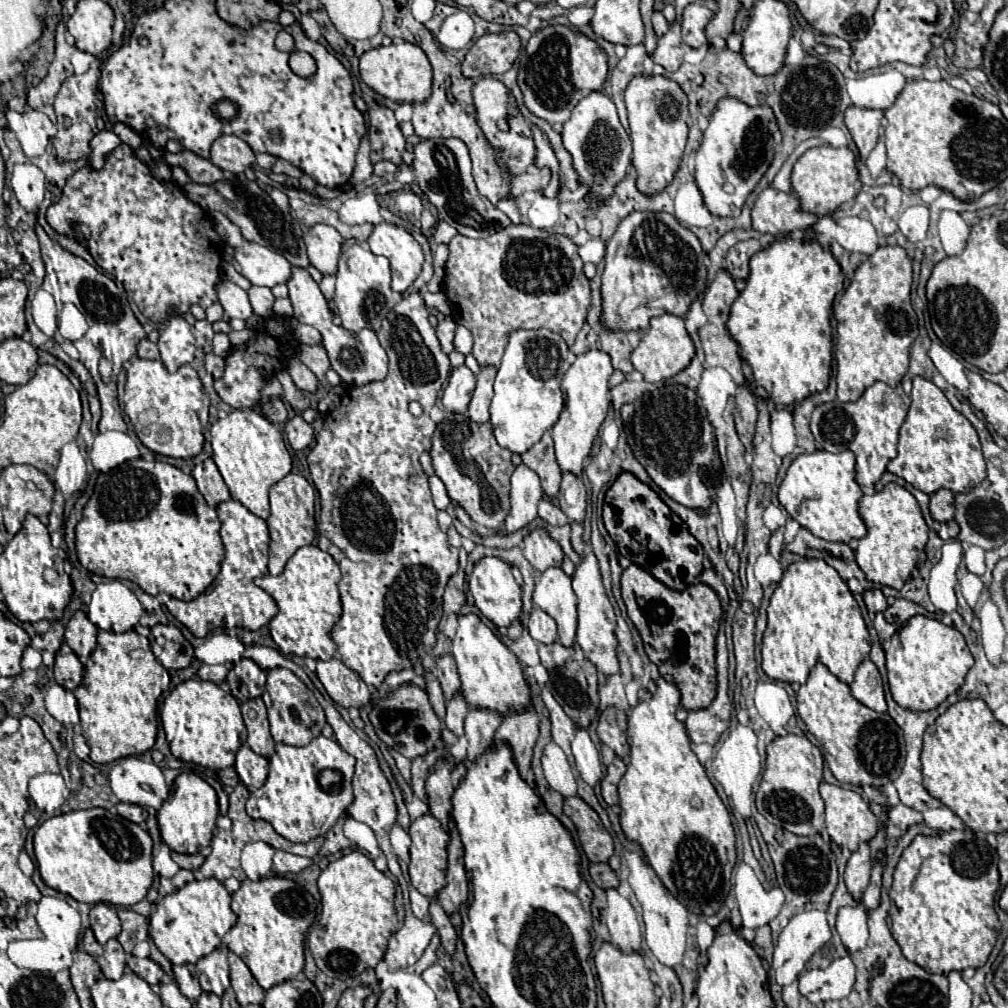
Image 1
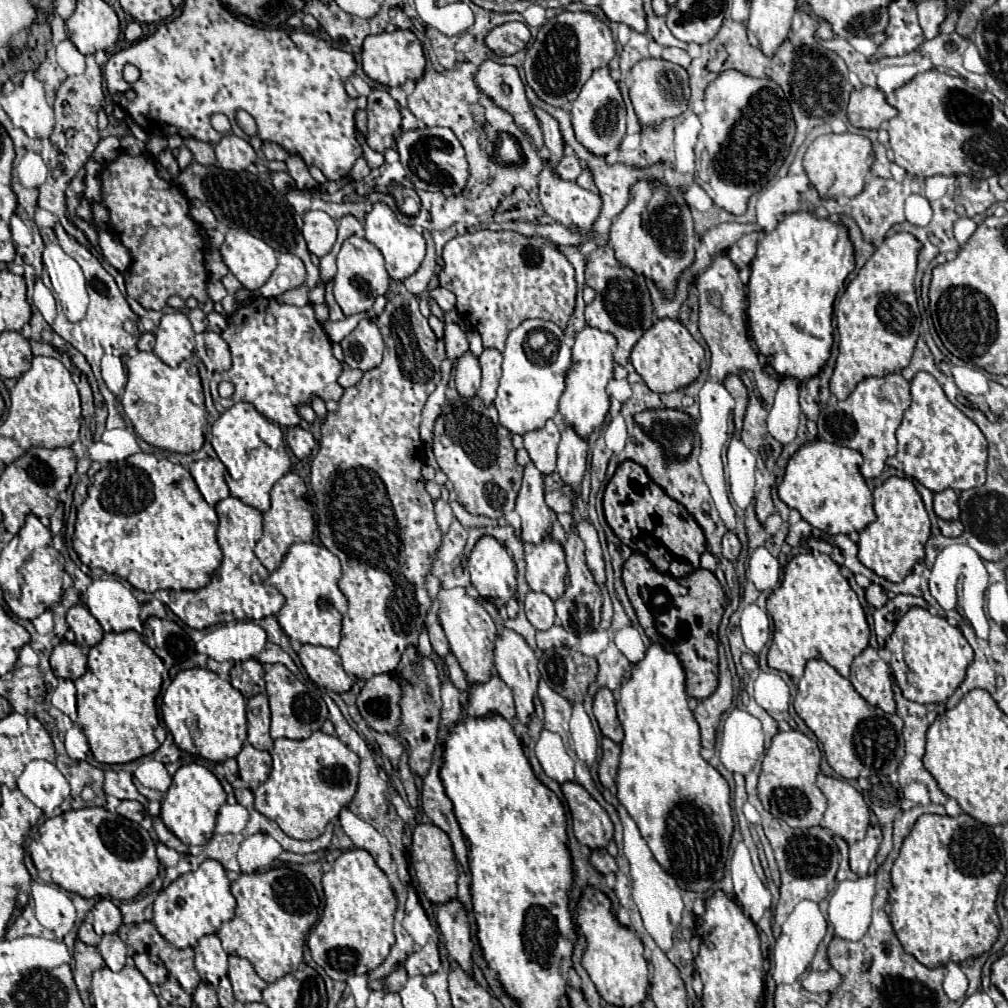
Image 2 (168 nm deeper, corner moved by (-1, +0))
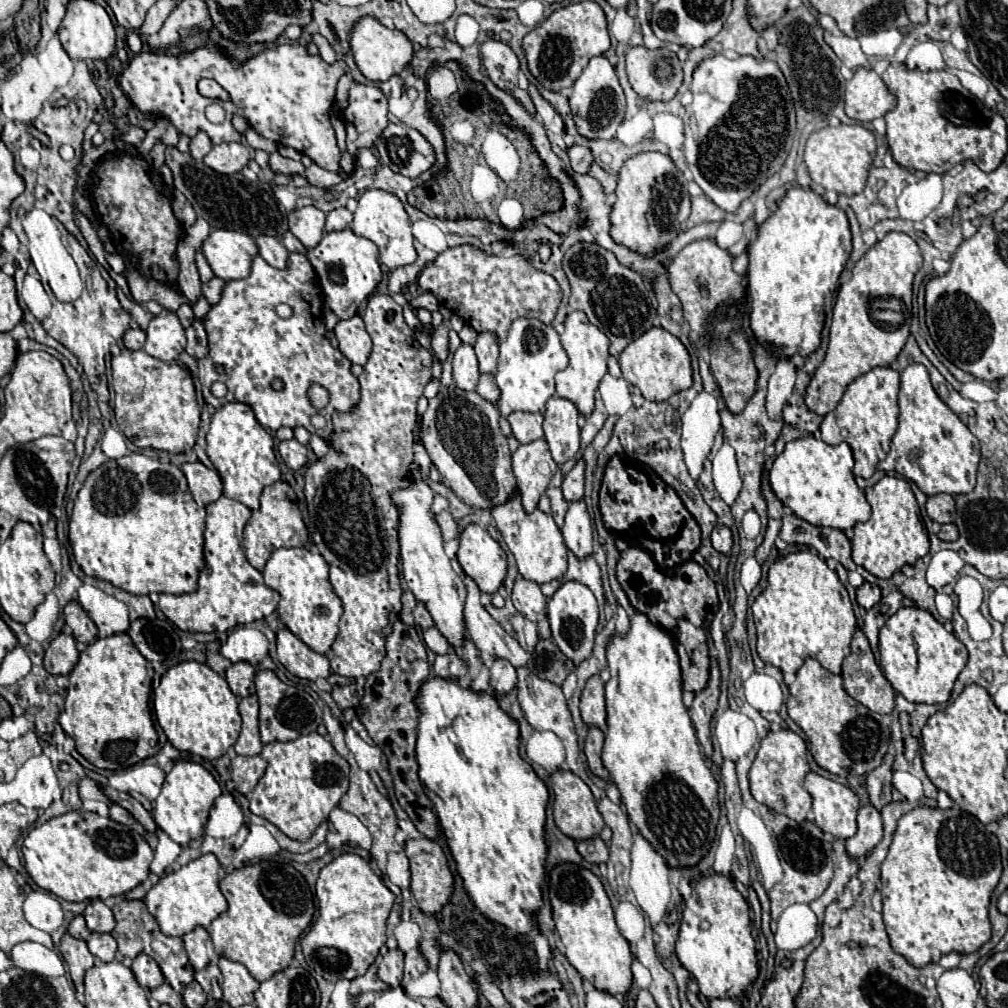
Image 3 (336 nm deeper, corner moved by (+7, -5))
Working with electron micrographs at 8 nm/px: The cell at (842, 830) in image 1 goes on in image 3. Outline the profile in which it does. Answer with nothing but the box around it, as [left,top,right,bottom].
[804,773,860,841]

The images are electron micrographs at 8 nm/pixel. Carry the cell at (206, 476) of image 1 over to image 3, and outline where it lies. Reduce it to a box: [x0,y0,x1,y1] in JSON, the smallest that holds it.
[182,461,222,507]

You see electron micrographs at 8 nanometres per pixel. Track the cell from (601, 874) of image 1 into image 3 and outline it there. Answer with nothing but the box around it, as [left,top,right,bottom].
[576,839,608,863]

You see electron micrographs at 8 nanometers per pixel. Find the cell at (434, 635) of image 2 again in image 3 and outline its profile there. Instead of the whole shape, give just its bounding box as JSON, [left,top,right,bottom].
[414,603,434,631]

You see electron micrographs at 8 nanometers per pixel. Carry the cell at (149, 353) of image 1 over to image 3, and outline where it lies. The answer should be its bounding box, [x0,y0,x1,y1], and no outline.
[122,329,146,351]

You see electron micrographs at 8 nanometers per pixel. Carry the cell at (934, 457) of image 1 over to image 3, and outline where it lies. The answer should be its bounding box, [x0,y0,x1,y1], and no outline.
[878,363,980,493]

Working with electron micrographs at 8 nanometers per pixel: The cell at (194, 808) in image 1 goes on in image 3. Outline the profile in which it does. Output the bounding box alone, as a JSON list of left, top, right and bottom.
[154,761,222,847]

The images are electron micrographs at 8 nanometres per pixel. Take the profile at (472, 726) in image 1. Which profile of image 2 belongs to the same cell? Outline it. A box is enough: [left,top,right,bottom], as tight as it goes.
[468,672,516,720]

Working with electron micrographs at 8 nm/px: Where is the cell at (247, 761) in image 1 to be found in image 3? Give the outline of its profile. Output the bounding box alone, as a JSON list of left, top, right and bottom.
[232,755,266,795]

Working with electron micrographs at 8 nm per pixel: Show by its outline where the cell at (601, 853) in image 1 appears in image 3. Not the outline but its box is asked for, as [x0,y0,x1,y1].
[552,771,604,841]

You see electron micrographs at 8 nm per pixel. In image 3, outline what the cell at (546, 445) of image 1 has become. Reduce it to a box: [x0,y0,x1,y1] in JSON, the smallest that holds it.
[508,411,544,445]

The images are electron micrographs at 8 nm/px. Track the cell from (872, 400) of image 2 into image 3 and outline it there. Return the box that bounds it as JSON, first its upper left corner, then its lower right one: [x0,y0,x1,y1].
[820,367,900,479]

